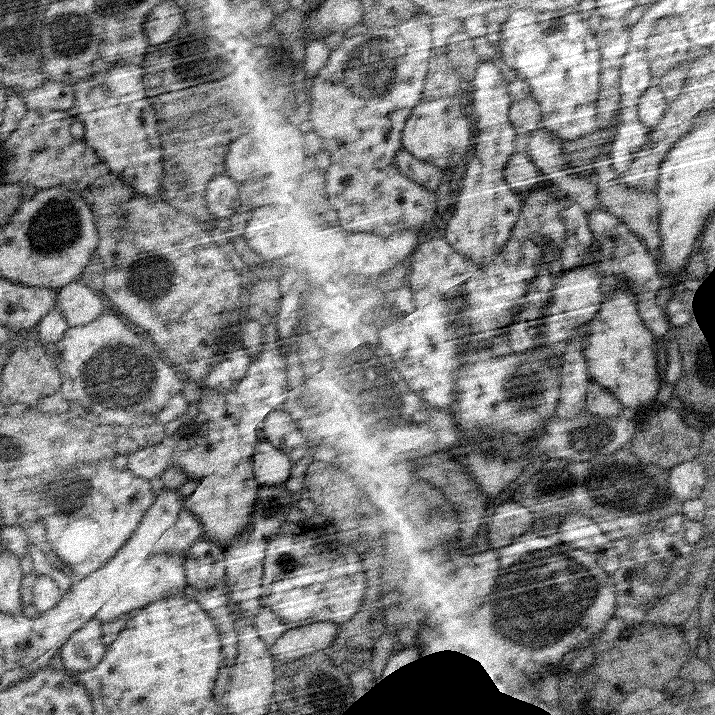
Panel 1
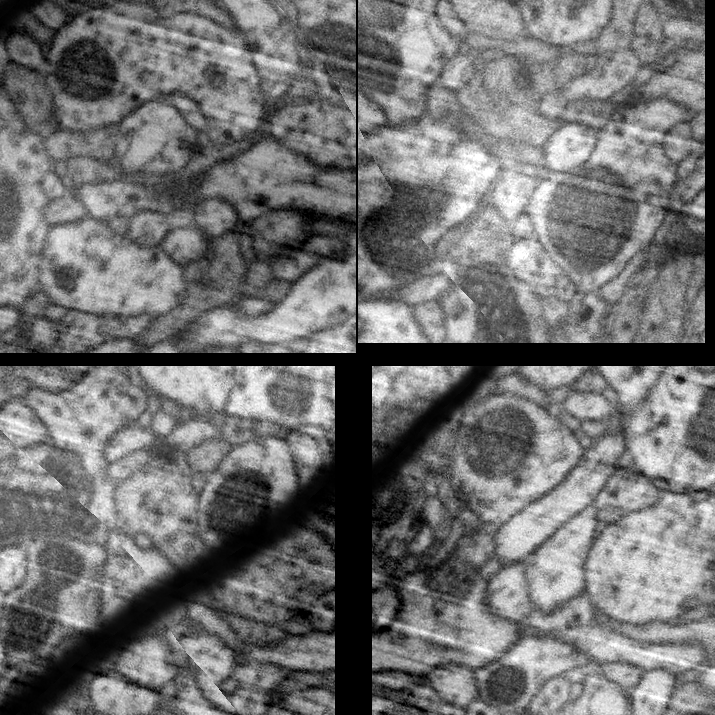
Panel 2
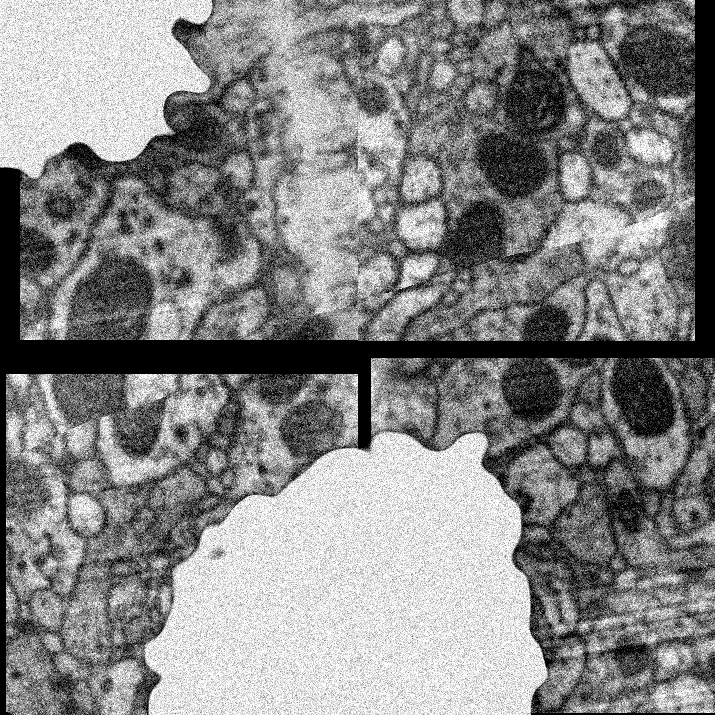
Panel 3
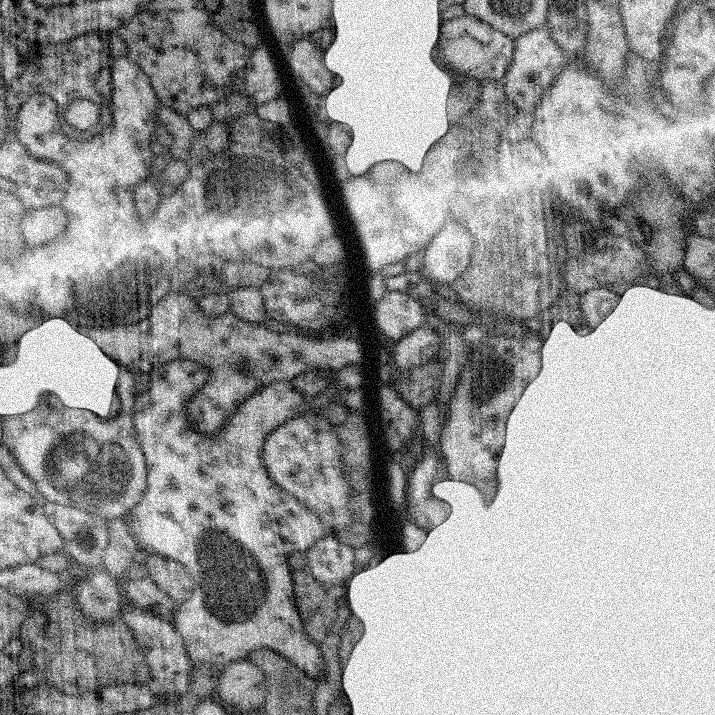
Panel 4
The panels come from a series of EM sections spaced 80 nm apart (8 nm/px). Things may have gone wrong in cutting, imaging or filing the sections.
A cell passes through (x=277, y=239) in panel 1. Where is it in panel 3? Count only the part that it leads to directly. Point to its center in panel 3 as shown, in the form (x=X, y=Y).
(x=371, y=282)

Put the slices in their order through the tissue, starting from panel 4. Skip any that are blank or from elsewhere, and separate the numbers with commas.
4, 3, 2, 1

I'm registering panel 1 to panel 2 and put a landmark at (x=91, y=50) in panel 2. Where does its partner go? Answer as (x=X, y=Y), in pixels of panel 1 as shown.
(x=350, y=78)

